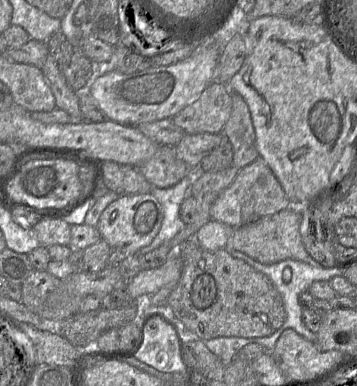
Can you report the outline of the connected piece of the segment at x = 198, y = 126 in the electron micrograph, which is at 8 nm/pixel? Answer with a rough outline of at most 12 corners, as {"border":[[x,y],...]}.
{"border":[[212,82],[172,120],[186,134],[222,133],[228,85]]}

